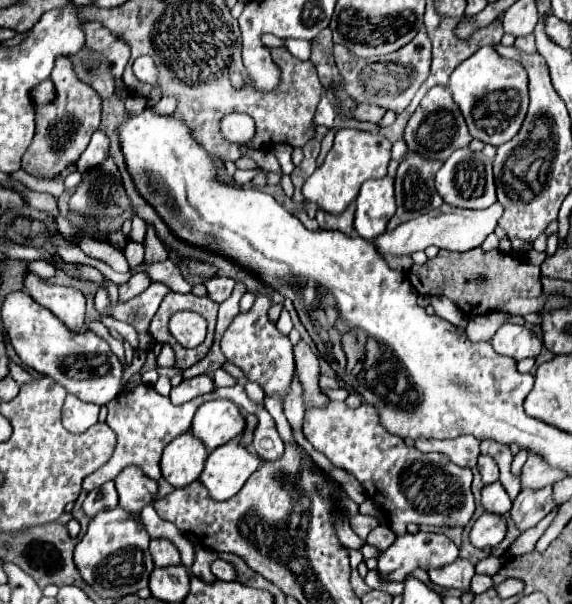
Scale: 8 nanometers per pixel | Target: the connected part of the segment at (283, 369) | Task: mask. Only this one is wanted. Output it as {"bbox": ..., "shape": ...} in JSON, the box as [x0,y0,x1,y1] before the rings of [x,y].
{"bbox":[221,293,295,403],"shape":[[[267,293],[255,295],[255,303],[249,311],[239,313],[231,325],[227,327],[223,339],[221,339],[221,351],[227,359],[227,363],[237,365],[247,381],[253,381],[261,385],[267,397],[279,397],[281,403],[285,403],[293,375],[295,375],[295,361],[293,361],[293,345],[287,335],[283,335],[277,329],[275,321],[269,321],[269,309],[273,307],[273,299]]]}

